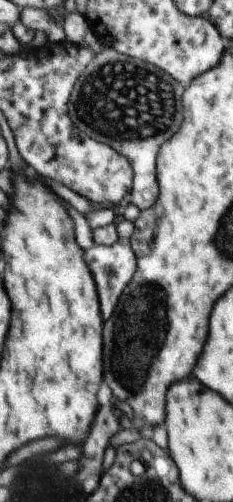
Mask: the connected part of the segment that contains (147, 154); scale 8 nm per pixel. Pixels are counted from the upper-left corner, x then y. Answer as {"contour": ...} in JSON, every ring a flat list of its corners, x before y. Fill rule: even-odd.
{"contour":[[98,47,96,51,95,58,81,73,80,80,76,82,69,105,69,114,72,115,73,122,83,134,112,146,132,162,134,187,130,199,139,210,147,210,155,206,159,198,159,182,157,182,159,150,167,140,171,140,179,132,183,124,183,92,185,90,176,78,153,63,133,58,113,47]]}

